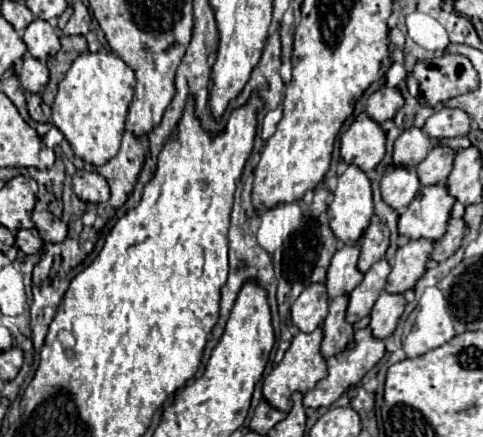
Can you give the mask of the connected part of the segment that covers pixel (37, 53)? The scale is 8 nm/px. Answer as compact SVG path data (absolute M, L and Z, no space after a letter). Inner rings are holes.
M35 19L33 23L27 25L27 29L23 33L23 41L25 41L29 53L35 59L39 59L41 63L47 63L47 59L53 57L61 49L57 31L43 19Z

